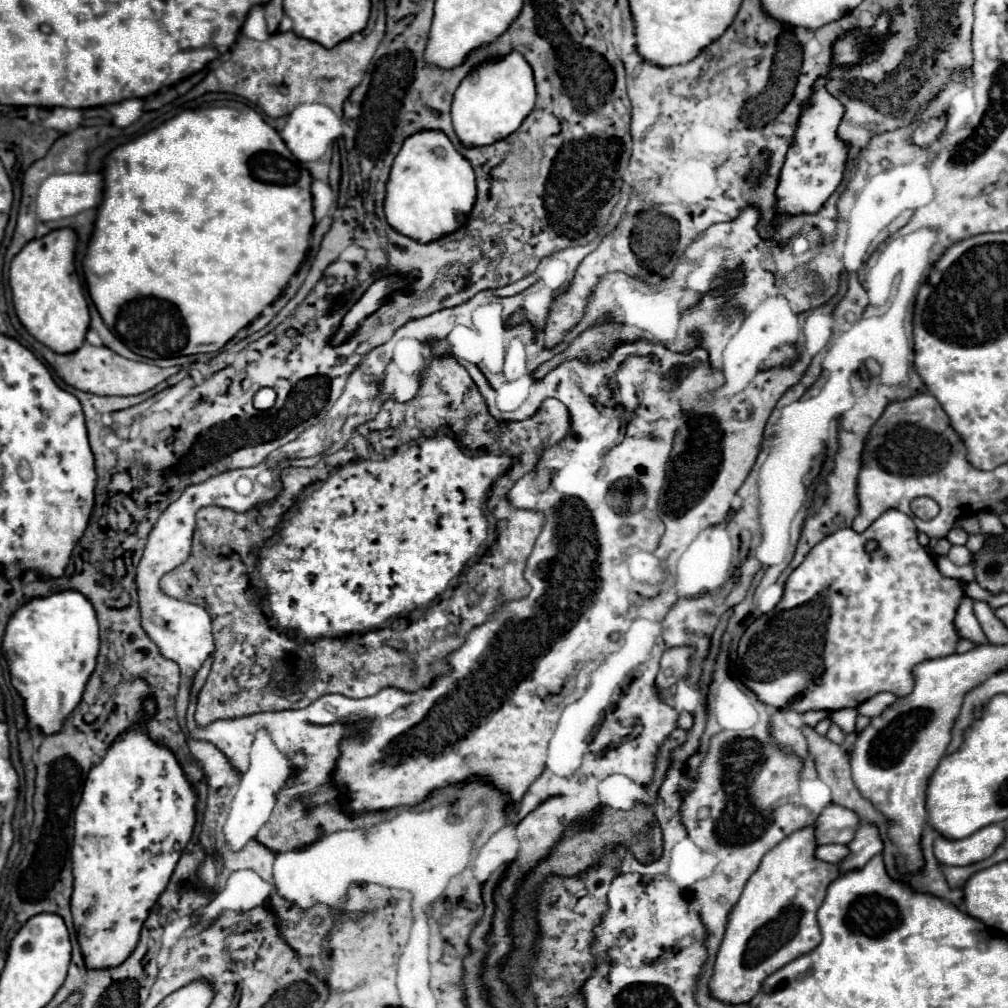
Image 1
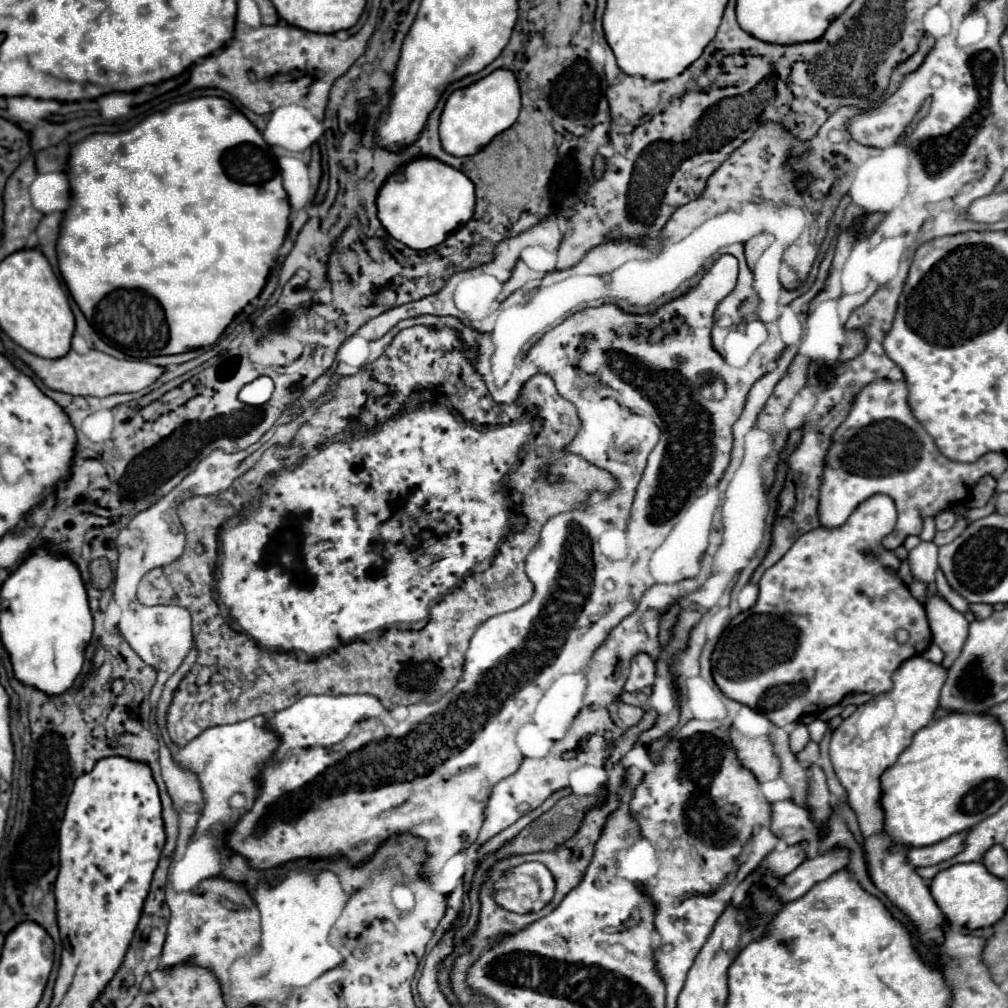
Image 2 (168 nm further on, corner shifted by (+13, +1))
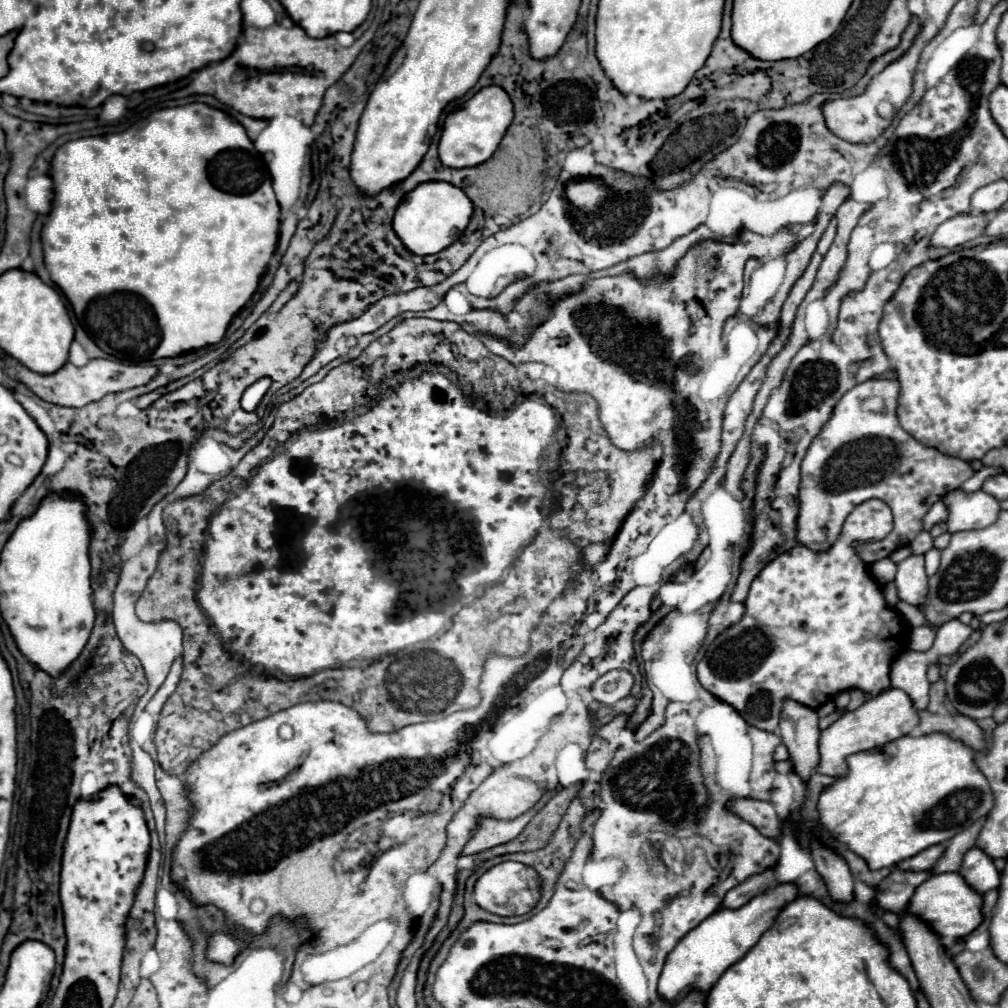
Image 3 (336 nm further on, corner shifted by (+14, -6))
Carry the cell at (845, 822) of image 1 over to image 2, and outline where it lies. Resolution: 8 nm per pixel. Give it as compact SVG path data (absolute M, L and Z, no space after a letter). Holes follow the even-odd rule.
M791 801L771 803L771 831L787 845L797 845L801 839L813 841L817 835L809 811Z

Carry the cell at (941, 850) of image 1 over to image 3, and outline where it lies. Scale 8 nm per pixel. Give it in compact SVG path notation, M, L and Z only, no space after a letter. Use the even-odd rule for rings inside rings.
M936 844L932 848L926 848L924 852L908 858L908 860L898 862L898 868L900 870L910 870L910 872L926 872L926 870L932 870L936 866L936 862L940 860L942 854L944 854L944 846Z

